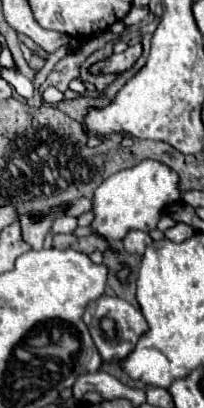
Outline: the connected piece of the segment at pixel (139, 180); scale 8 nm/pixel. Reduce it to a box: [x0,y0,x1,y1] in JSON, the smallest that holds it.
[90,160,178,240]

